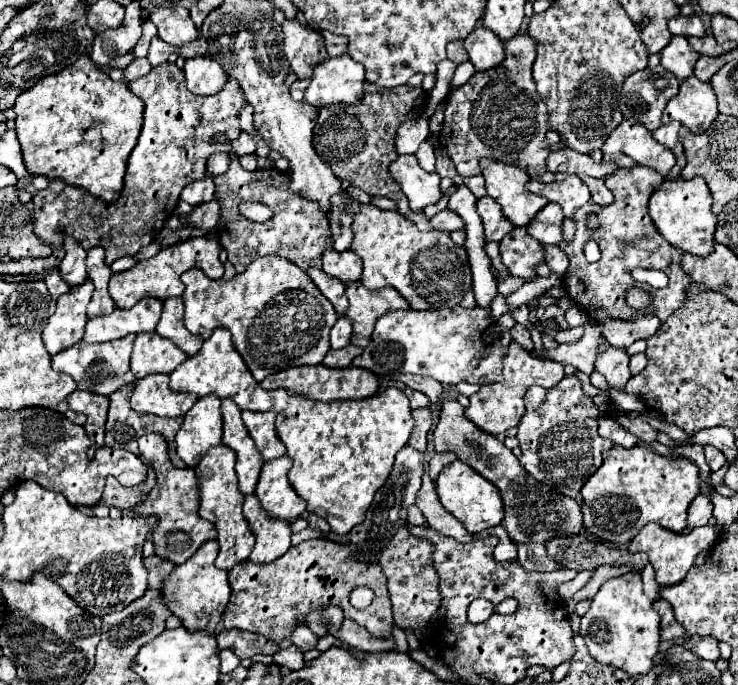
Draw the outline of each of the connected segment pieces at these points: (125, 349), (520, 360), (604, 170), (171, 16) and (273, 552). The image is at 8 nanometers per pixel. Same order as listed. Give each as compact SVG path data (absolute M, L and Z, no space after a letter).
M134 334L128 338L120 338L116 342L102 342L102 344L88 344L88 342L78 342L76 346L56 354L52 358L52 368L58 372L70 374L80 390L88 390L94 394L110 396L116 392L120 386L134 382L134 374L130 372L130 354L132 354L132 342Z
M512 342L508 346L508 354L504 356L504 382L480 386L476 394L470 396L470 406L466 408L466 418L472 420L480 430L488 434L502 434L508 428L518 426L522 414L524 414L524 394L530 386L540 384L544 388L554 388L564 378L564 366L550 360L540 360L538 356L526 352L520 344Z
M572 148L550 152L548 170L556 174L556 180L564 180L570 174L588 174L592 178L606 178L614 174L618 166L614 162L594 162L588 154L580 154Z
M180 4L154 8L150 20L158 26L158 36L176 50L200 38L200 30L194 26L188 10Z
M246 496L242 514L256 538L256 546L250 554L250 562L254 564L268 564L286 554L290 548L290 524L272 520L264 514L260 508L260 502L256 496Z

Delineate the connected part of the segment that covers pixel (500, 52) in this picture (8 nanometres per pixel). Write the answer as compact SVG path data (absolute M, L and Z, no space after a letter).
M478 26L464 40L464 48L466 48L476 72L492 70L504 62L504 44L500 44L500 38L496 38L484 26Z

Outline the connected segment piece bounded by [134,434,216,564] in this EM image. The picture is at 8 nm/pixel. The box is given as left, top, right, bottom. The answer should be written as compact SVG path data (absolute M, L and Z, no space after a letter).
M146 434L138 440L140 454L152 464L156 472L156 486L140 506L134 506L134 512L140 516L156 516L158 526L152 532L152 542L156 554L174 564L184 564L204 542L216 540L216 528L212 522L198 516L198 478L192 468L176 468L168 458L168 445L162 434Z

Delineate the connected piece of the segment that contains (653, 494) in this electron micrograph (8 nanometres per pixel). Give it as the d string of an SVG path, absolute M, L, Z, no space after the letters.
M612 446L604 452L604 462L582 488L582 516L588 534L612 542L628 544L640 528L656 522L672 532L686 528L690 502L700 494L700 470L694 462L668 458L652 452L648 446L622 448Z

